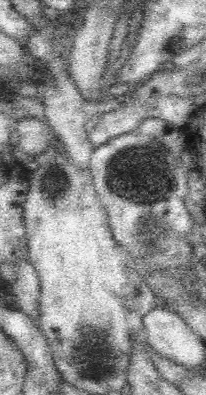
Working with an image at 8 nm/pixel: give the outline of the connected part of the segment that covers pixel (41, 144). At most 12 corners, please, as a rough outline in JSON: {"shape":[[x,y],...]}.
{"shape":[[20,119],[20,151],[38,157],[58,147],[40,119]]}

